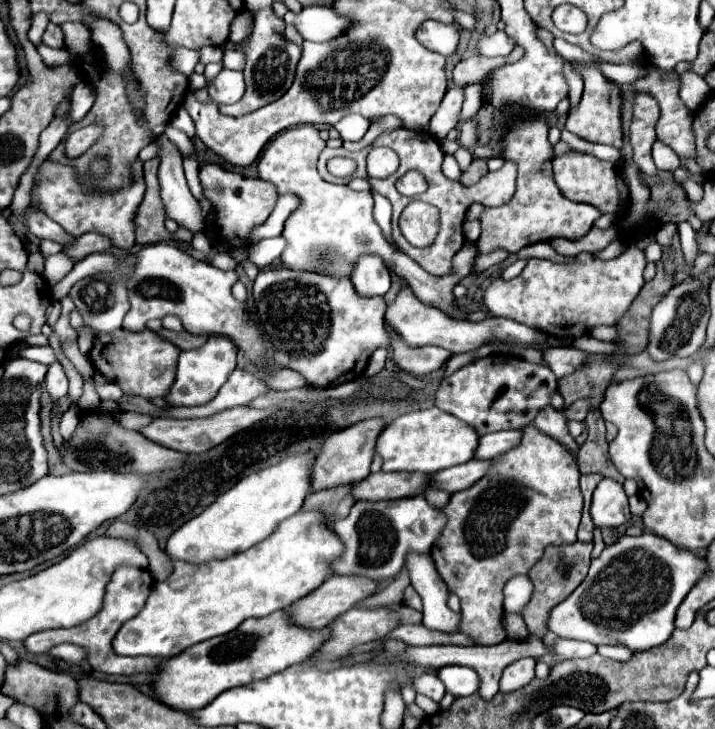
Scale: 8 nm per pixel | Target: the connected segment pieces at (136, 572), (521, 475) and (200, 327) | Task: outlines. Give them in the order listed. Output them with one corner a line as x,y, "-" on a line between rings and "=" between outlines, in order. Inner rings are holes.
120,565
108,587
106,587
106,595
104,595
104,603
102,603
102,609
92,617
88,619
88,623
80,623
76,627
70,627
70,629
52,629
52,631
40,631
40,633
34,633
30,635
28,639
24,639
24,647
28,653
34,653
34,655
44,655
48,653
52,647
60,645
60,643
76,643
76,645
82,645
88,649
88,659
90,659
90,665
94,671
102,671
102,673
112,673
112,675
134,675
134,673
150,673
156,663
160,659
152,659
152,657
120,657
112,651
112,639
116,635
116,631
122,627
124,621
132,619
142,607
144,607
144,601
150,593
150,587
152,587
152,577
150,573
146,571
146,585
144,585
144,571
140,567
132,567
132,565
=
534,425
522,429
522,439
518,447
512,447
504,455
492,459
490,471
478,479
472,487
458,491
450,497
448,505
442,507
448,523
440,533
440,539
432,545
432,559
442,581
458,595
462,605
462,625
460,631
470,635
478,645
496,645
506,639
502,629
502,587
504,583
518,575
528,573
528,569
542,557
544,547
574,543
582,513
582,493
578,487
580,471
576,457
560,441
544,435
=
172,243
146,245
136,255
136,267
132,275
124,275
128,287
130,311
124,317
122,327
128,331
142,331
148,319
162,319
164,315
176,315
182,319
184,329
194,335
224,335
232,339
240,349
244,349
252,363
264,367
266,343
262,339
262,329
248,315
248,305
232,297
230,289
240,279
238,271
222,271
214,265
194,259
192,255
180,251

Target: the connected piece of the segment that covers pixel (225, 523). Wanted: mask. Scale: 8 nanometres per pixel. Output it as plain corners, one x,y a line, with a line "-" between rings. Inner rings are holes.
312,451
296,453
274,467
266,467
264,471
240,479
240,483
220,495
216,503
206,507
200,515
184,523
184,527
176,529
168,537
164,551
170,561
186,561
200,565
216,559
228,559
264,541
282,519
300,511
306,495
310,493
312,459

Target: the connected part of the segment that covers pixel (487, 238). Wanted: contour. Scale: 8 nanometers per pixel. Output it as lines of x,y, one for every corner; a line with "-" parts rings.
516,111
508,119
508,133
502,145
504,159
514,159
518,163
516,193
506,205
492,207
482,213
482,233
476,241
476,251
490,253
496,249
506,249
508,253
516,253
518,249
538,241
550,241
556,237
576,241
584,237
592,223
600,217
600,211
586,203
566,199
556,187
552,177
552,145
548,143
546,119
538,115
530,117
526,111

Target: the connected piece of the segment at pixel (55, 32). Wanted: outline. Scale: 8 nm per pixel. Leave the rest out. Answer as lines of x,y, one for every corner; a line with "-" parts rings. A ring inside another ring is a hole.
50,23
48,25
48,29
46,29
46,33
44,33
44,37
42,37
42,41
46,43
46,45
50,45
50,47
64,47
64,37
62,37
62,29
58,27
58,25
54,25
54,23

